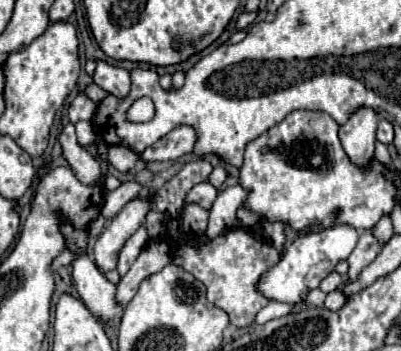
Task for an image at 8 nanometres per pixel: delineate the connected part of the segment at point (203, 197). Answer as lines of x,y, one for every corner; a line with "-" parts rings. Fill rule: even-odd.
203,182
203,184
193,186
193,188
187,192
185,202
195,202
195,204
199,204
199,206
203,206
203,208
209,210
211,204
215,202
215,198
217,198
217,188
211,186
209,182

